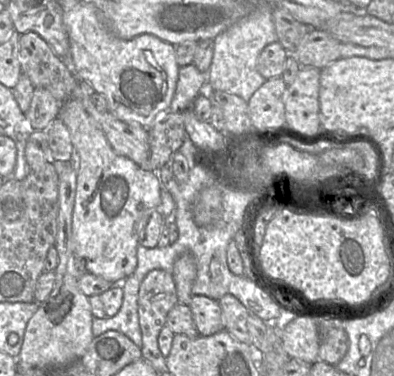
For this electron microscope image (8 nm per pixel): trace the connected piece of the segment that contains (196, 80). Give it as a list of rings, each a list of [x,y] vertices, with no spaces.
[[[194,65],[180,67],[175,94],[171,102],[171,112],[184,112],[194,99],[203,92],[206,84],[206,74],[200,72]]]

